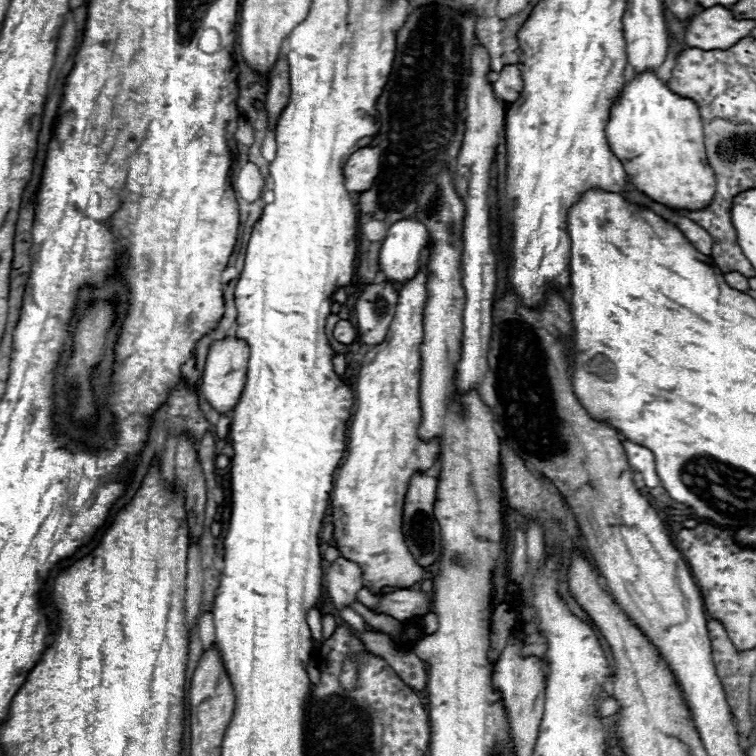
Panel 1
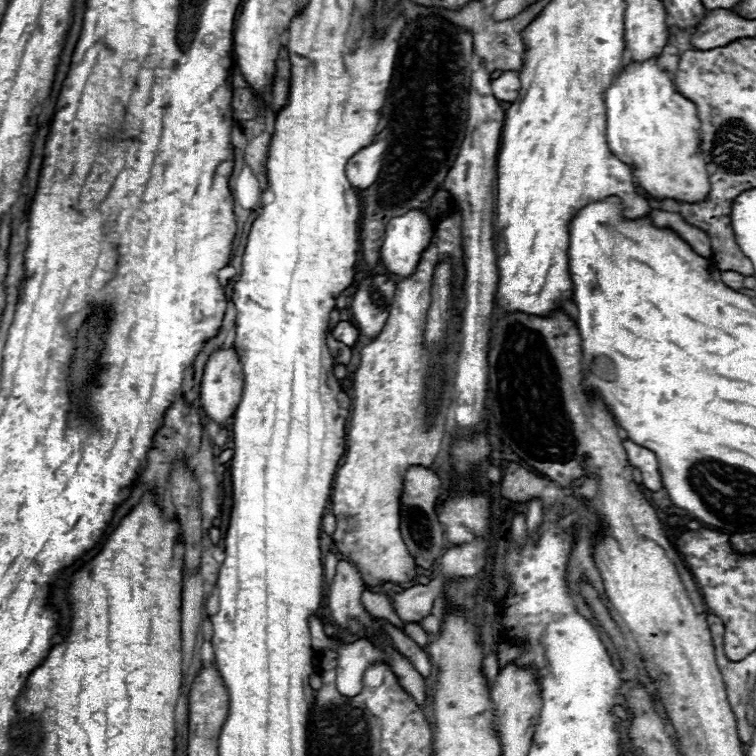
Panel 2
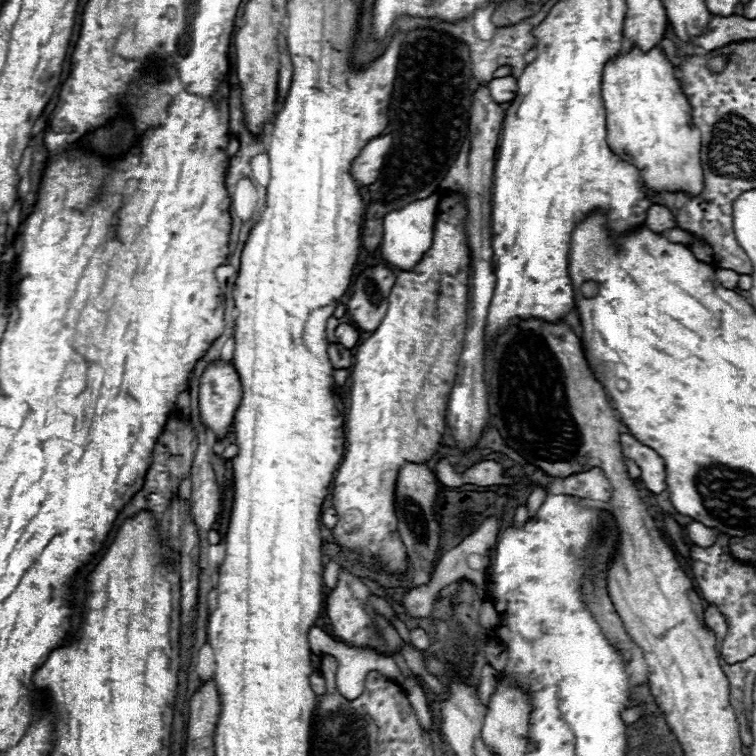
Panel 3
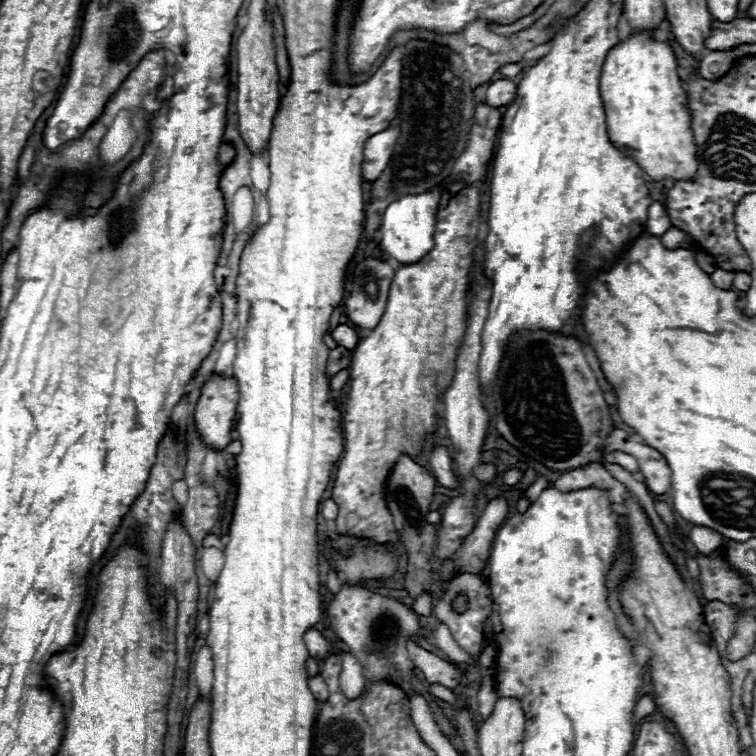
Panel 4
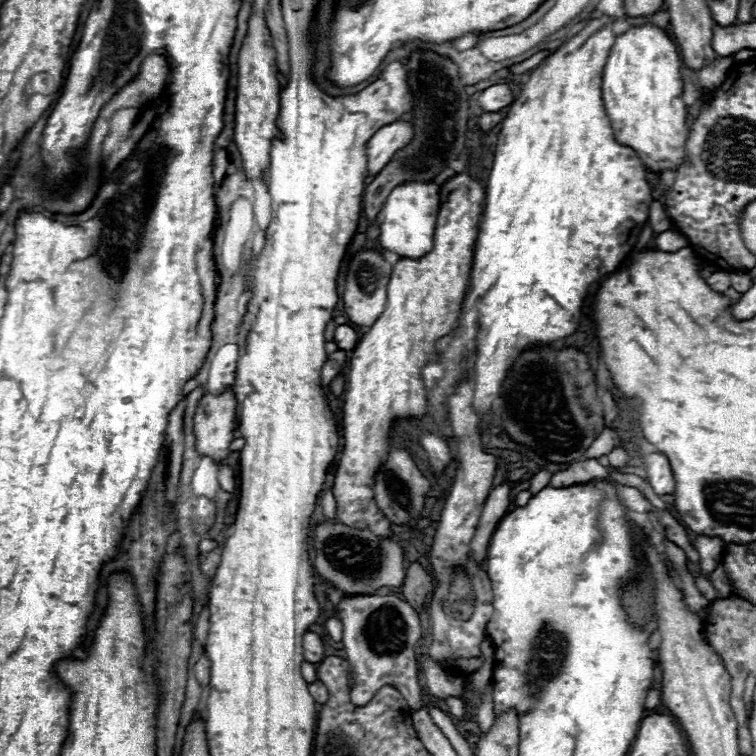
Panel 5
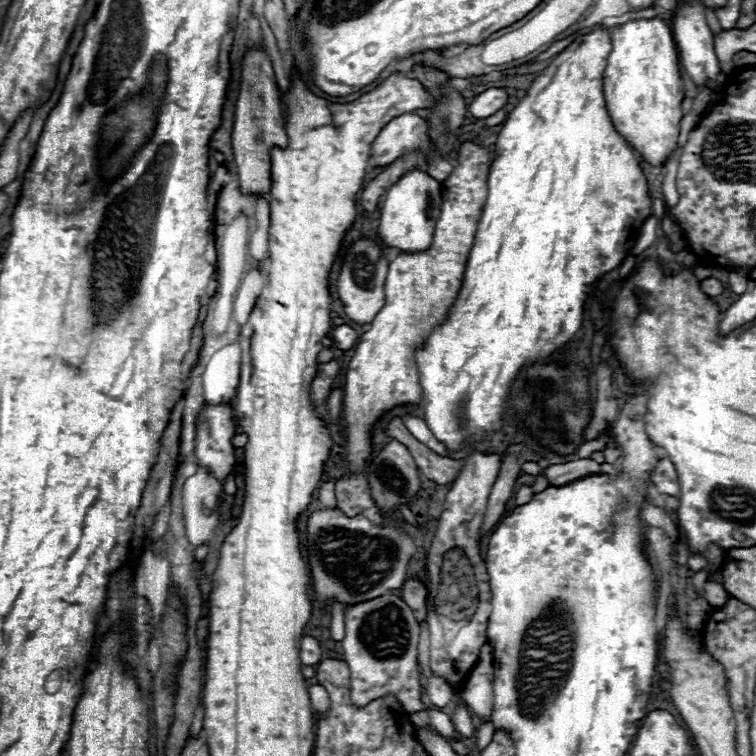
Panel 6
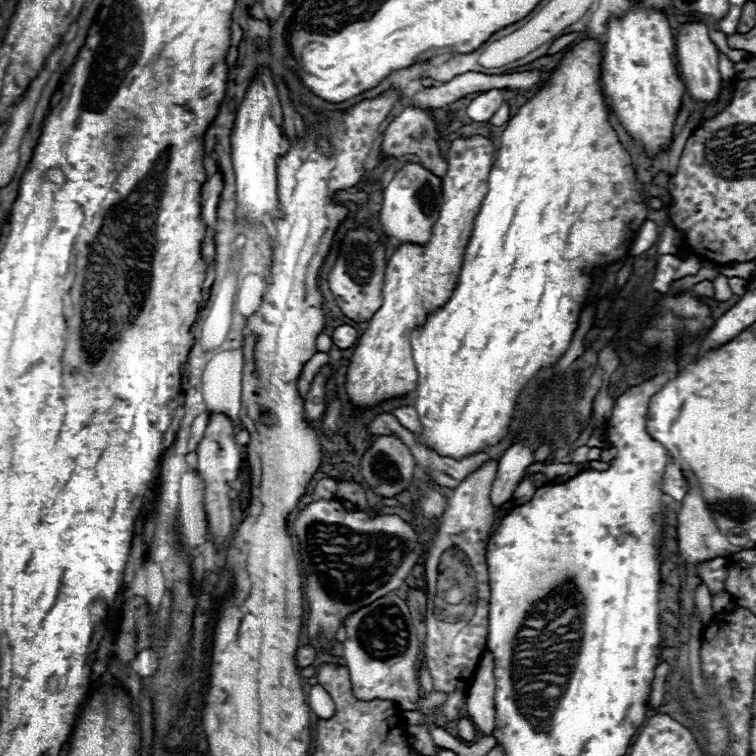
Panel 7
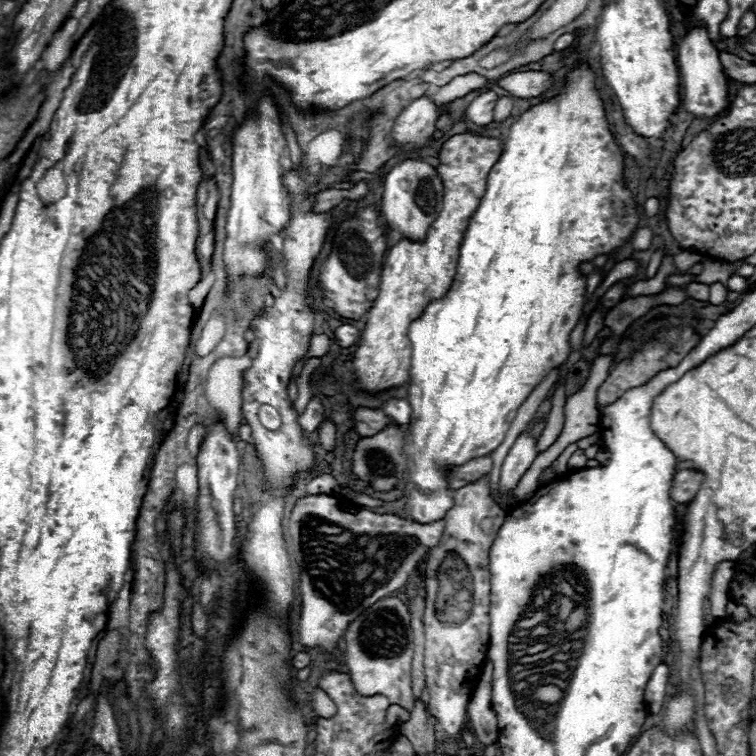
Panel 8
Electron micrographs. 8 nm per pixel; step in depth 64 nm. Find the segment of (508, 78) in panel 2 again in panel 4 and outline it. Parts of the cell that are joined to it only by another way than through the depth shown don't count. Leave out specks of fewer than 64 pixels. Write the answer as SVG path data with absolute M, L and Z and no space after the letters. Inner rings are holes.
M496 80L488 86L486 90L486 104L492 106L492 108L500 108L500 106L506 106L514 100L516 96L516 84L510 82L510 80Z

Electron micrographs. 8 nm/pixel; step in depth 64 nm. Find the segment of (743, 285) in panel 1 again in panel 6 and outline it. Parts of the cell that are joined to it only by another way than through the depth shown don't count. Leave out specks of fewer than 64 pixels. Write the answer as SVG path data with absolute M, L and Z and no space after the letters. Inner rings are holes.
M706 278L700 282L700 288L708 294L708 296L718 296L722 294L722 284L716 278Z

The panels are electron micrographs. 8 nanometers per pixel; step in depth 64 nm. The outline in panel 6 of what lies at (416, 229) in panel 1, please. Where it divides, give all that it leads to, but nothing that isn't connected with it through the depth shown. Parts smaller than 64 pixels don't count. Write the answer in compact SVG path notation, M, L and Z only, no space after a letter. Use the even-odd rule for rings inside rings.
M422 170L406 172L382 198L378 236L394 248L400 250L426 250L432 244L432 234L436 220L440 216L442 204L442 184Z

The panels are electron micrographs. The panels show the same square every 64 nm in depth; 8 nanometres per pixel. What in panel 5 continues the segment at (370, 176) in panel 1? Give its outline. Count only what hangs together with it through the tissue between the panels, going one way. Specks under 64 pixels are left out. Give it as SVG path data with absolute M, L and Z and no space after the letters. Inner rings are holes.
M396 120L382 126L368 142L368 174L378 174L398 150L402 150L414 136L414 124Z

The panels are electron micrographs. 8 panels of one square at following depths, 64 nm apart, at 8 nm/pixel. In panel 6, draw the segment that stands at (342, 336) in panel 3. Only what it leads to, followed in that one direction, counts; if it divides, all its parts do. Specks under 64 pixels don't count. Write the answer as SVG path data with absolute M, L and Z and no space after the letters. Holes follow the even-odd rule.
M342 324L342 326L338 326L338 328L332 330L332 340L334 340L334 346L336 346L336 348L340 348L340 350L350 350L350 348L356 344L358 334L356 334L356 330L352 330L350 326Z

